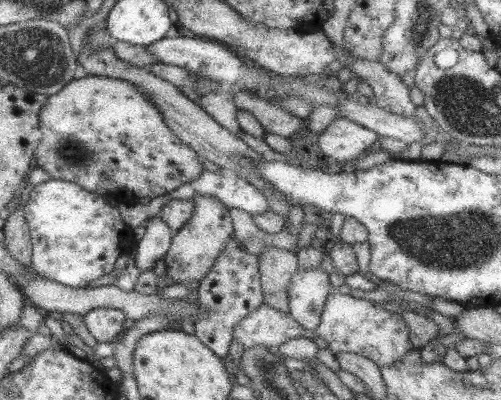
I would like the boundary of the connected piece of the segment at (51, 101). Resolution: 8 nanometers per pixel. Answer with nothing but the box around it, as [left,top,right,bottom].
[33,75,203,201]

